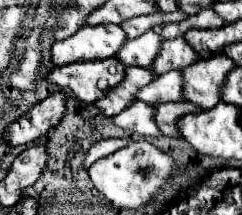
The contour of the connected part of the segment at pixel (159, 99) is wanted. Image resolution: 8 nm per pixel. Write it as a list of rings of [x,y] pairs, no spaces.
[[[170,71],[164,75],[158,75],[150,85],[142,87],[136,95],[140,101],[146,103],[168,103],[168,101],[182,101],[184,89],[182,89],[182,71]]]

